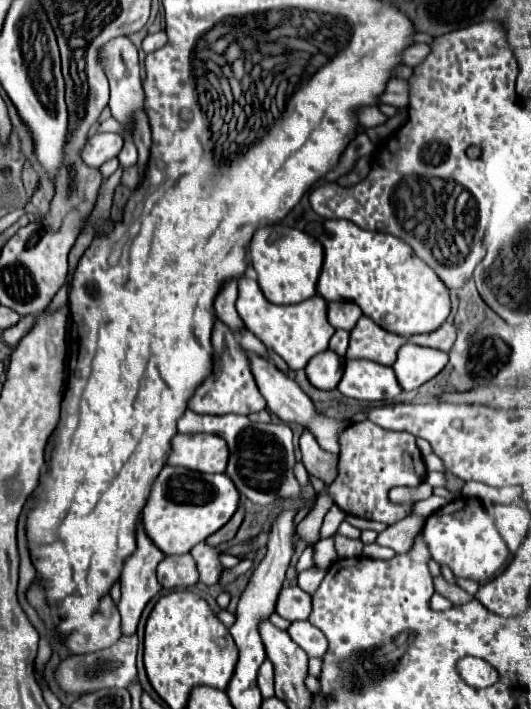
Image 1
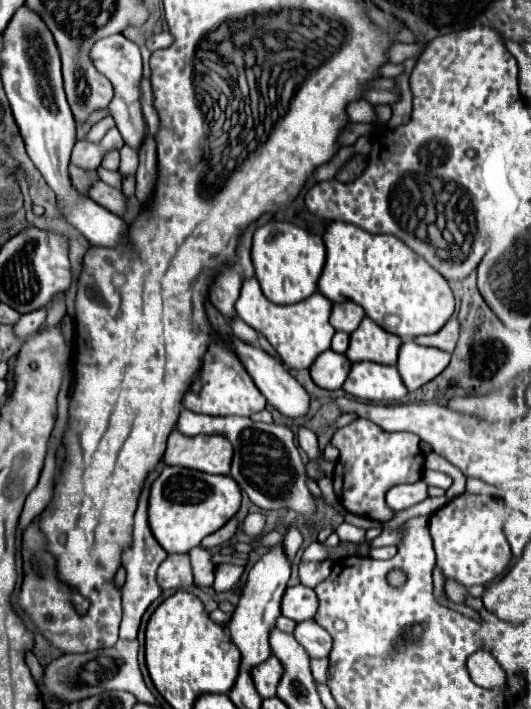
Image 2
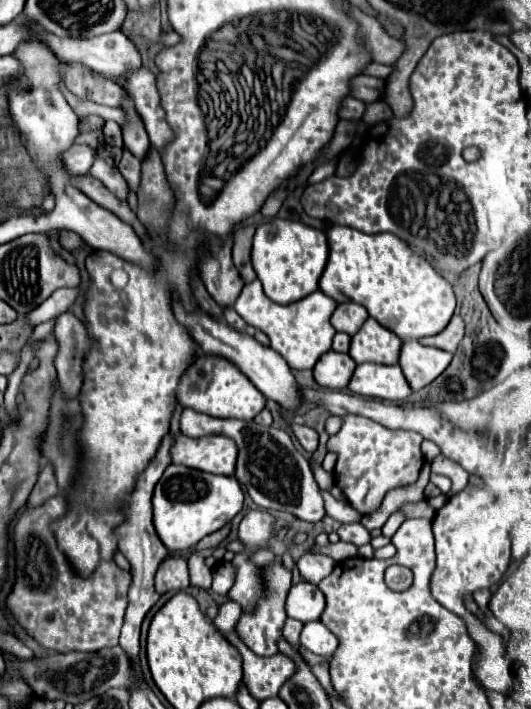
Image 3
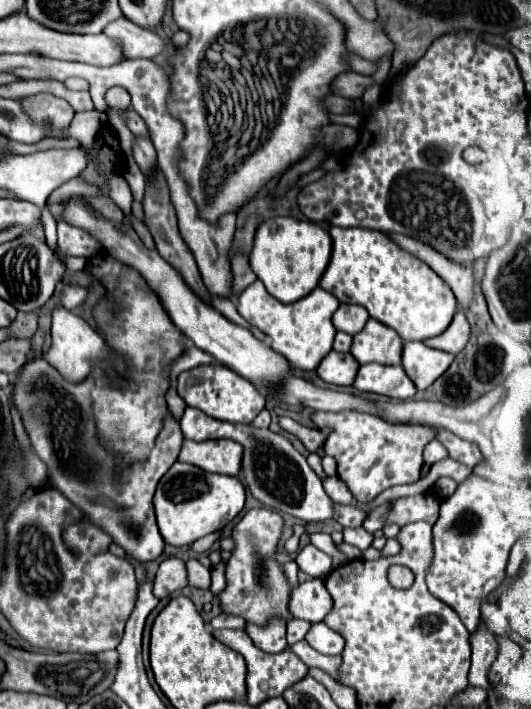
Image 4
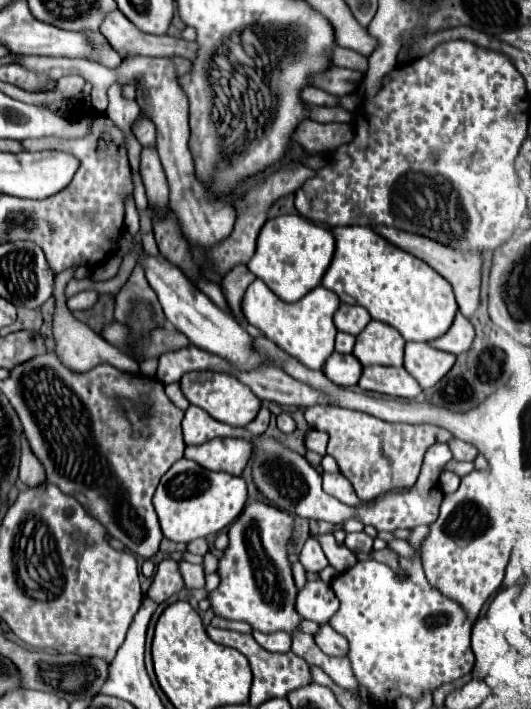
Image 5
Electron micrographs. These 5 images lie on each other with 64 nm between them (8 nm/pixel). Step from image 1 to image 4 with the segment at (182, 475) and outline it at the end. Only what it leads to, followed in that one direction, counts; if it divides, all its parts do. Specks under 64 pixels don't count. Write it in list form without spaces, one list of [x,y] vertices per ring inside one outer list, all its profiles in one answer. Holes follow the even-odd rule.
[[[174,462],[172,468],[162,476],[156,494],[156,522],[160,534],[170,546],[190,546],[194,540],[222,530],[230,520],[234,520],[244,508],[246,490],[238,478],[210,474],[192,464]]]

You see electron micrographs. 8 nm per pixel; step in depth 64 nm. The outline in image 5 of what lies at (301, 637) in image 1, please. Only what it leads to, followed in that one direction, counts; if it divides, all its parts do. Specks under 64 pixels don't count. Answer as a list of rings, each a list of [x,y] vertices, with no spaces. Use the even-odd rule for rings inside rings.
[[[328,624],[320,626],[320,630],[314,634],[314,640],[316,646],[328,656],[346,656],[348,652],[348,640],[336,630],[332,630]]]

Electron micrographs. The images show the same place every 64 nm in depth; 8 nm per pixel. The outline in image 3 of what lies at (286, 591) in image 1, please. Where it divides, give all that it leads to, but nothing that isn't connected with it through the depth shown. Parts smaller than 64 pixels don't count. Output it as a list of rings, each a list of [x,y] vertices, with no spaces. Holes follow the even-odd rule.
[[[298,582],[296,586],[290,588],[288,598],[286,598],[286,614],[288,618],[300,620],[300,622],[310,622],[318,620],[320,614],[324,612],[324,596],[318,590],[318,586],[310,582]]]

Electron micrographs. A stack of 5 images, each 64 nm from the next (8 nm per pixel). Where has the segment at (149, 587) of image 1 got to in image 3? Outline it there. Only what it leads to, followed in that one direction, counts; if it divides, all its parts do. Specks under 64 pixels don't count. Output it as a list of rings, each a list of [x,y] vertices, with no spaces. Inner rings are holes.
[[[168,434],[164,440],[162,440],[162,446],[158,450],[158,454],[154,456],[154,460],[148,464],[148,468],[138,476],[138,482],[136,482],[136,488],[130,496],[130,504],[126,506],[124,514],[126,514],[126,522],[122,526],[116,528],[116,534],[120,536],[120,552],[126,556],[126,560],[130,562],[130,574],[132,574],[132,584],[128,588],[128,608],[126,608],[126,616],[124,616],[124,626],[122,626],[122,634],[120,634],[120,646],[132,656],[132,662],[136,664],[136,668],[140,670],[140,664],[138,664],[138,650],[140,650],[140,644],[138,644],[138,638],[140,638],[140,624],[146,616],[146,612],[158,602],[160,594],[156,592],[154,588],[154,572],[158,570],[160,562],[168,556],[168,550],[164,548],[164,544],[160,544],[160,538],[156,536],[156,530],[154,530],[154,524],[152,524],[152,492],[154,492],[154,486],[156,482],[160,480],[162,472],[166,470],[166,466],[170,464],[170,446],[172,446],[172,436]]]

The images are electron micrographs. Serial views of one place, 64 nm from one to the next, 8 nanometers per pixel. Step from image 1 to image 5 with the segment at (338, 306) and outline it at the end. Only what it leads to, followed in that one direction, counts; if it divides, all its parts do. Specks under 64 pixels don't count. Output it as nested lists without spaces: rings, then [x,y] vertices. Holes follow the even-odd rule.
[[[340,304],[340,308],[334,314],[334,324],[340,332],[348,332],[352,336],[360,334],[360,330],[366,328],[366,324],[370,322],[370,314],[366,308],[362,306],[348,306],[348,304]]]

